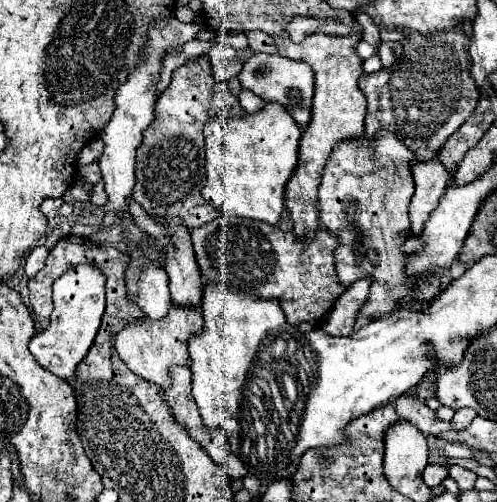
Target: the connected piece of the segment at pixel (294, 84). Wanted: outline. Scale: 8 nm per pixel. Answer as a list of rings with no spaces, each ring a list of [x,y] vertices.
[[[255,54],[249,60],[245,60],[243,70],[239,74],[239,82],[245,90],[257,94],[265,102],[279,102],[281,106],[291,110],[291,116],[301,124],[301,128],[307,126],[309,114],[311,114],[311,98],[313,98],[313,70],[305,62],[289,60],[279,54]]]

